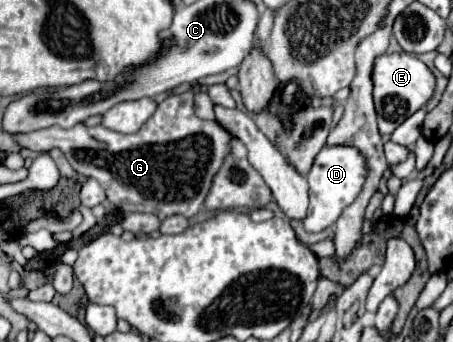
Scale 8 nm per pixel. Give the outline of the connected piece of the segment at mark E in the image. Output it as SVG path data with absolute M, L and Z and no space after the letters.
M392 53L380 55L374 65L374 103L378 113L378 129L382 135L390 135L404 119L414 115L418 109L426 107L436 89L434 73L412 53Z

